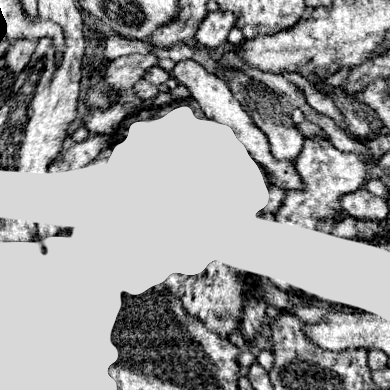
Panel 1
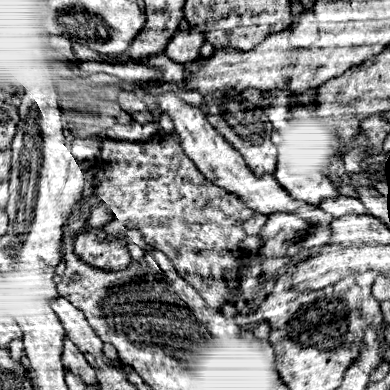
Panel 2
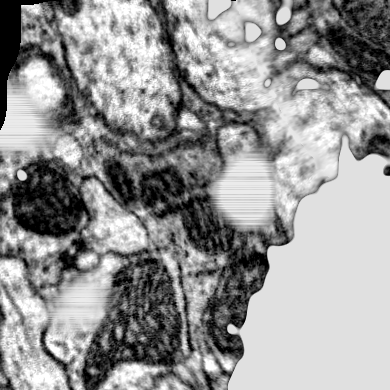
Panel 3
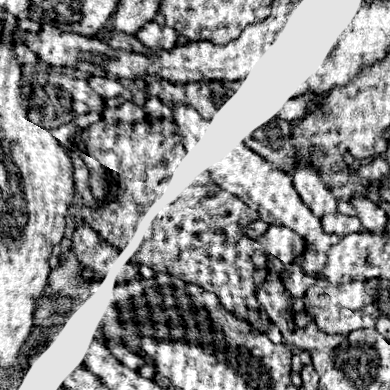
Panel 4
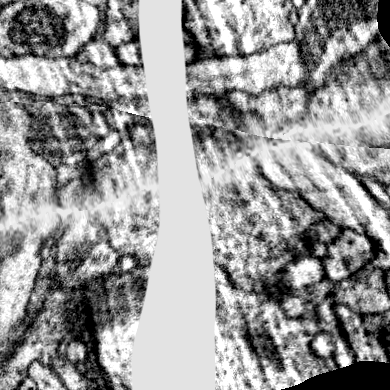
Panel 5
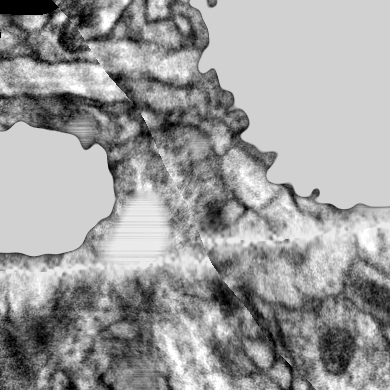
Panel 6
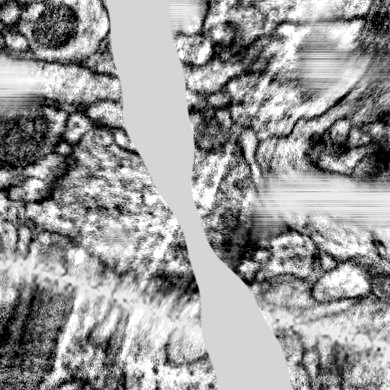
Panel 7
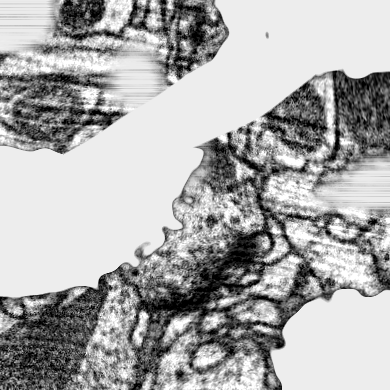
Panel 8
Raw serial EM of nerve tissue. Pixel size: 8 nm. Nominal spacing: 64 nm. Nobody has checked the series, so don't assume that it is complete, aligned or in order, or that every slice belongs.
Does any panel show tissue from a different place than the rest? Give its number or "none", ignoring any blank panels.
3

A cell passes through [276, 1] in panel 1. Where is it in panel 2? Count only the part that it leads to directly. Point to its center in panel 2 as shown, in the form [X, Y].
[233, 0]

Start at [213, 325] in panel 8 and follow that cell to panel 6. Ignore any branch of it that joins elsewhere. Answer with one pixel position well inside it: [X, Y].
[232, 277]

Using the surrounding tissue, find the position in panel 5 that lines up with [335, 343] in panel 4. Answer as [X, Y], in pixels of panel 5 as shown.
[376, 320]

